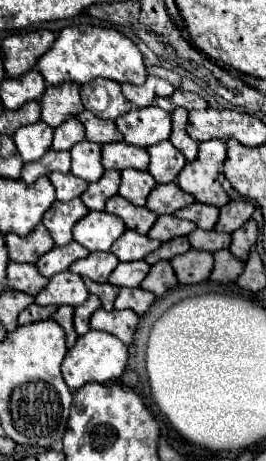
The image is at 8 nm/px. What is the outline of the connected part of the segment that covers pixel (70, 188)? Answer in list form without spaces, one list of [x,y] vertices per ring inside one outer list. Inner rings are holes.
[[[51,172],[49,180],[53,182],[55,190],[57,190],[57,200],[61,202],[69,202],[77,196],[81,196],[87,188],[87,182],[83,178],[77,178],[73,174],[59,174],[59,172]]]

